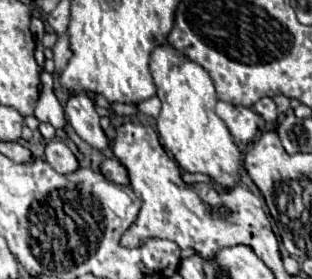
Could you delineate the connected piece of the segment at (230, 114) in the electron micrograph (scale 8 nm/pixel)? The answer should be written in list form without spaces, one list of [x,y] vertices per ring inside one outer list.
[[[218,101],[216,115],[226,123],[226,127],[230,129],[236,143],[248,145],[254,141],[254,137],[258,133],[260,115],[256,115],[252,109]]]

